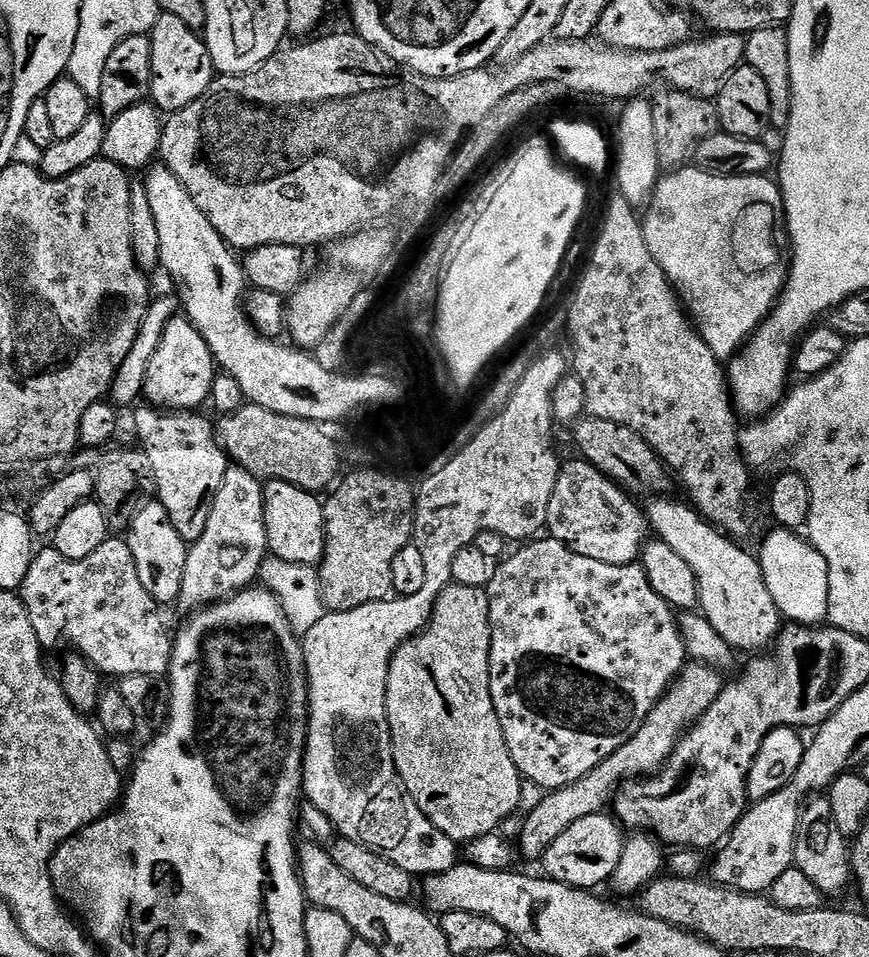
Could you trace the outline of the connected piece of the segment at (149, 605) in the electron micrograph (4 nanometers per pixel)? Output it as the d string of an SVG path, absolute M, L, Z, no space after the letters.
M109 538L89 557L74 561L62 557L56 548L45 548L42 551L39 549L33 555L23 585L18 590L41 647L48 648L62 640L72 645L77 653L104 676L108 674L119 678L130 674L150 674L165 677L169 662L172 661L172 638L166 630L161 605L153 600L138 580L134 554L130 554L127 542Z

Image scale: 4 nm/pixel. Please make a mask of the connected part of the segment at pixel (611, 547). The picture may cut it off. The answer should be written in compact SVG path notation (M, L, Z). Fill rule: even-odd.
M575 459L561 463L554 494L550 494L547 535L574 550L574 554L582 554L582 558L610 562L610 566L637 563L650 539L645 509L641 505L639 508L615 480L609 480L587 460Z

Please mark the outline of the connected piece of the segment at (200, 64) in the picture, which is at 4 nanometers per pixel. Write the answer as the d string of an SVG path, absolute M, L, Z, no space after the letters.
M161 12L158 22L154 22L152 27L150 66L152 77L148 95L151 103L164 114L180 112L190 106L190 102L201 100L218 75L210 58L210 50L204 44L203 35L190 30L186 22L174 18L174 14L169 12Z

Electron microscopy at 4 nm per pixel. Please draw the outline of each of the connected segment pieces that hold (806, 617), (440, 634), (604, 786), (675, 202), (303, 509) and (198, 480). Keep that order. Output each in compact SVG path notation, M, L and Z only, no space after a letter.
M775 527L758 551L766 588L783 619L795 624L821 625L829 612L829 566L822 554L793 529Z
M451 583L442 590L442 594L436 600L436 606L432 613L432 619L427 628L410 640L405 640L404 645L396 651L390 662L388 681L386 682L386 714L388 725L392 731L392 753L394 754L394 766L398 770L404 789L414 798L418 810L434 822L442 834L446 834L451 840L457 842L469 842L482 838L483 835L495 833L503 820L508 820L516 812L520 804L520 784L522 777L518 766L514 766L514 758L510 758L510 750L506 750L506 738L502 734L502 726L498 722L498 714L494 710L494 702L490 694L490 642L492 631L490 630L490 606L488 594L485 589L474 586L462 586Z
M685 663L676 679L664 691L664 697L652 707L650 714L646 714L646 722L642 722L638 734L634 734L634 738L630 738L626 746L618 746L618 750L614 750L610 758L594 766L594 770L578 778L578 782L565 788L553 788L541 795L544 797L533 806L532 813L525 818L524 825L520 828L519 855L524 855L528 860L543 861L546 850L550 850L554 838L558 838L558 834L563 834L567 828L574 826L578 818L601 815L605 811L604 806L607 802L609 805L623 781L648 778L659 773L671 758L680 737L702 714L706 714L706 710L710 710L710 706L714 706L724 684L720 676L721 673L709 664Z
M684 166L679 170L672 170L661 175L660 181L657 182L656 188L652 192L652 199L646 205L648 213L643 213L642 216L644 237L646 238L646 246L650 246L650 254L654 254L654 258L660 263L664 273L667 274L668 281L674 285L677 297L682 298L683 303L686 305L687 315L690 317L696 331L706 342L706 346L710 346L710 350L719 360L728 362L731 361L739 349L748 343L749 336L764 323L764 319L776 307L776 302L780 299L780 293L784 290L784 283L788 280L790 235L784 213L784 196L780 193L779 183L767 175L725 176L712 170L701 170L699 167L696 167L697 169L692 167Z
M269 479L264 484L264 522L273 557L286 563L319 565L324 557L324 506L319 495L285 480Z
M143 407L135 409L136 436L144 443L142 451L150 469L150 480L152 476L153 482L156 483L155 495L166 510L174 530L183 538L185 544L191 546L195 540L202 538L202 530L206 530L206 518L210 518L210 506L214 502L214 494L218 494L218 486L222 486L222 478L230 466L228 453L220 445L214 424L211 424L206 417L199 416L201 414L199 411Z

